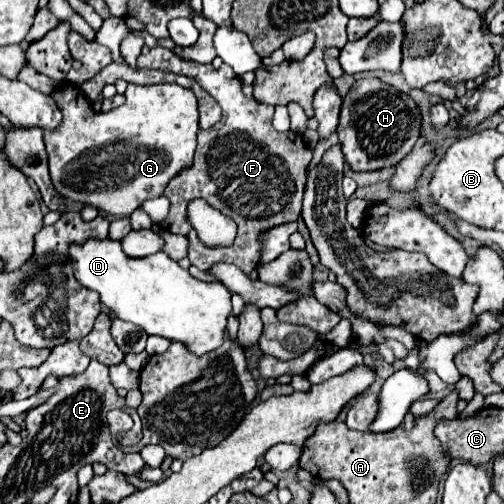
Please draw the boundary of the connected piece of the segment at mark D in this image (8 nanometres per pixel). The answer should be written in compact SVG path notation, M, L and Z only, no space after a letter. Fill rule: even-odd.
M110 237L86 239L84 243L70 243L68 253L70 253L70 265L72 265L76 281L82 287L98 291L100 303L104 307L108 307L114 317L142 327L148 335L160 335L160 337L168 337L172 341L186 343L194 355L204 355L204 353L220 347L224 329L226 329L226 319L232 313L230 291L222 283L206 283L206 281L192 277L186 269L182 269L164 251L148 255L148 257L128 257L122 251L120 241L114 241Z

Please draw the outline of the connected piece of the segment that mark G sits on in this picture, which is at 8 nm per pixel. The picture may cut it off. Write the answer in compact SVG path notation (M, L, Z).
M64 81L50 95L62 111L62 123L52 131L44 131L44 145L54 189L64 199L102 209L106 215L114 217L128 217L146 199L154 199L164 193L172 175L192 163L198 133L196 97L190 89L184 89L180 85L128 83L124 96L125 103L122 107L108 113L94 111L90 99L84 97L82 89Z

